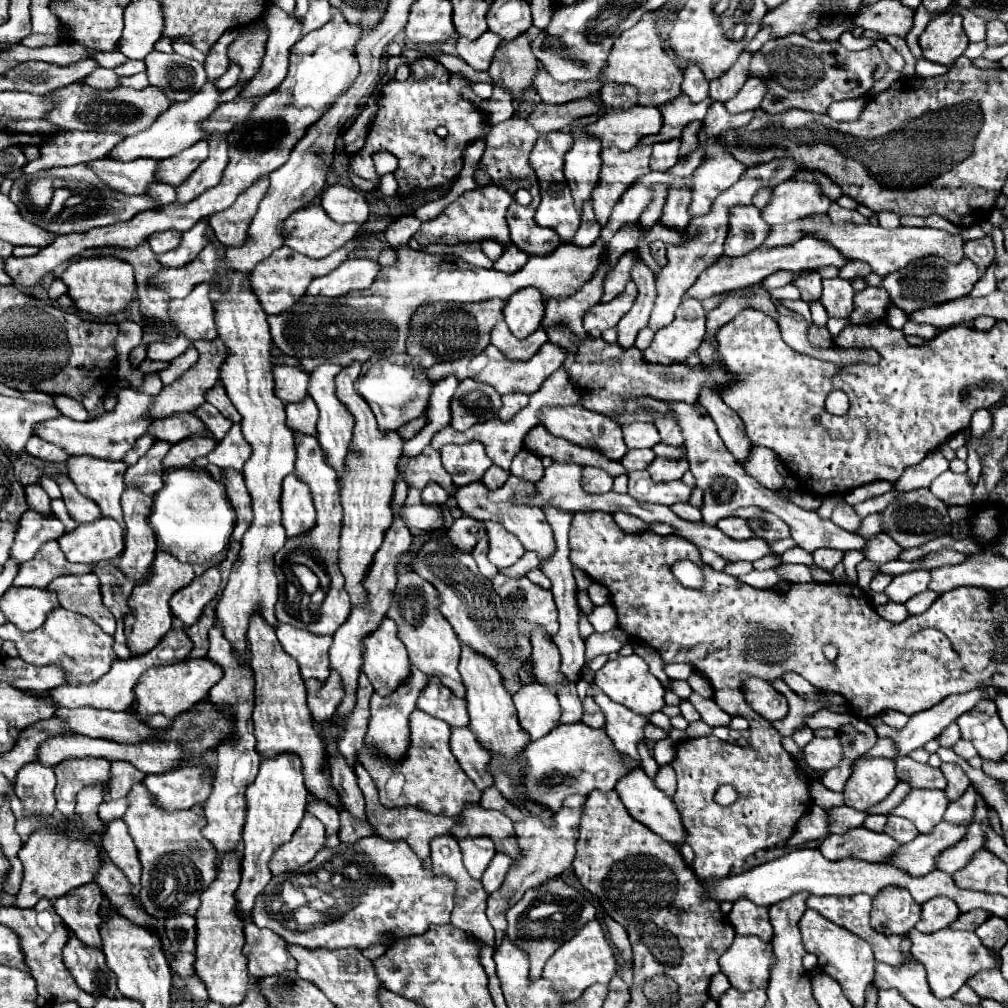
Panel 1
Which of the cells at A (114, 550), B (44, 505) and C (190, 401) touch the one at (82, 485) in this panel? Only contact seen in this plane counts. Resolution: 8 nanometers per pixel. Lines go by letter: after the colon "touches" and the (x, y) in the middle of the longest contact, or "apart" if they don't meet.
A: touches (113, 519)
B: apart
C: apart

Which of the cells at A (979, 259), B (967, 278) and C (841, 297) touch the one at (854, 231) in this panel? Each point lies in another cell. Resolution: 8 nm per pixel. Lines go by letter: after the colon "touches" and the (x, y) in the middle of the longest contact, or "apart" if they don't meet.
A: touches (971, 240)
B: touches (925, 257)
C: apart

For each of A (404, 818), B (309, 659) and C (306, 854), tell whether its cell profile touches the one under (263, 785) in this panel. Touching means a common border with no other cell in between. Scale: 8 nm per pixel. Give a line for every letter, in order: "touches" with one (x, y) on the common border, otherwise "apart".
A: apart
B: apart
C: touches (282, 844)

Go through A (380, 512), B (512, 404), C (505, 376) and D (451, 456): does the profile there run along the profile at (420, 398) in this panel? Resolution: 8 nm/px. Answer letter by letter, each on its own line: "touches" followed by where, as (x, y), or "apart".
A: touches (370, 408)
B: apart
C: touches (428, 376)
D: apart

